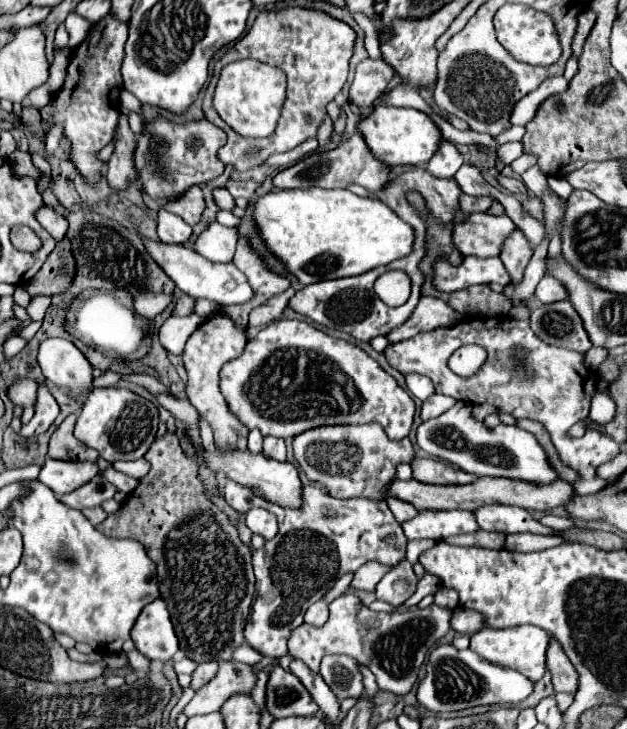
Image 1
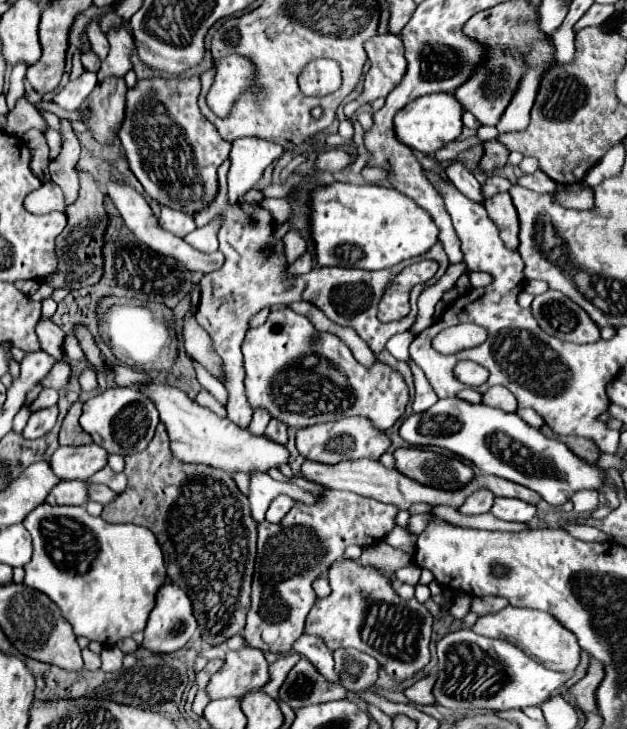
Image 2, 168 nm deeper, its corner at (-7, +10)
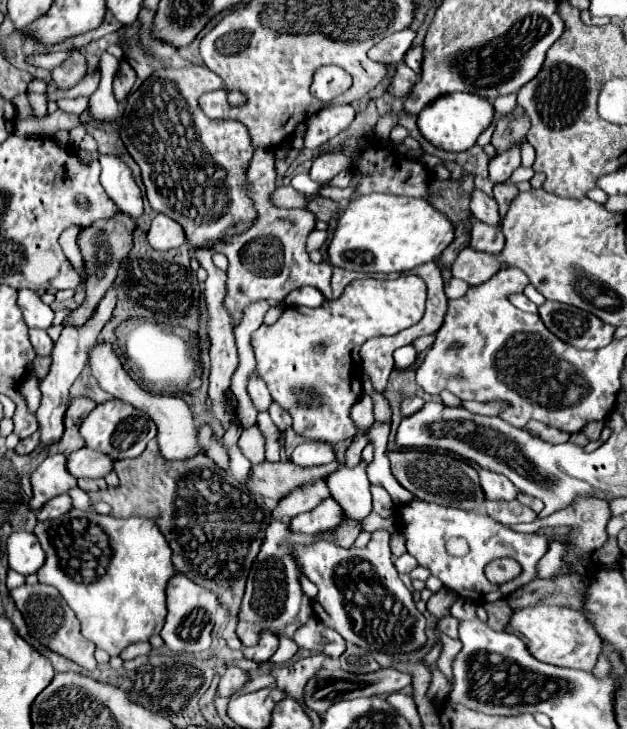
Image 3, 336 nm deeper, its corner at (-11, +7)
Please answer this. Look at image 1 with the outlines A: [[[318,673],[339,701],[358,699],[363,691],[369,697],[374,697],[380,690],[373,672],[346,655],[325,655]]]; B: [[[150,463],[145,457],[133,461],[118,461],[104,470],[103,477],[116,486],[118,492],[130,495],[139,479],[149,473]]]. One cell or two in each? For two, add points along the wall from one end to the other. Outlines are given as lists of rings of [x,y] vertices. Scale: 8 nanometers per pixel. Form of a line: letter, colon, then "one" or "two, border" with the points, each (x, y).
A: two, border (358, 663), (357, 668), (364, 690)
B: two, border (112, 467), (125, 473), (138, 479)

